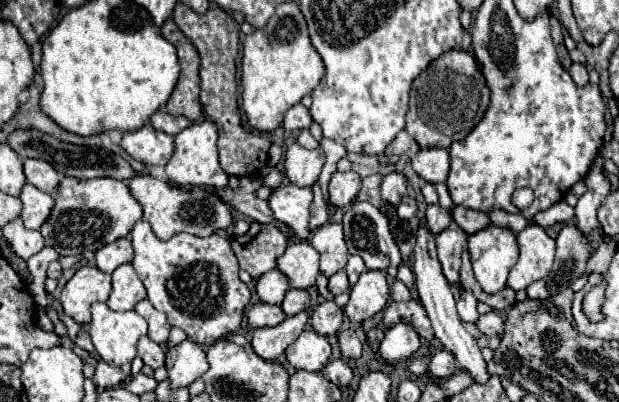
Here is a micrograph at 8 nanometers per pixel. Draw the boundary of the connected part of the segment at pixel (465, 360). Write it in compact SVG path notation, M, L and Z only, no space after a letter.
M418 226L418 240L416 240L416 248L414 248L414 276L416 276L416 288L418 288L418 296L432 320L432 328L434 328L434 334L436 338L444 344L446 350L450 350L460 368L466 370L474 382L478 384L486 384L492 374L488 372L488 364L484 362L482 358L482 352L476 344L476 340L464 330L462 326L462 320L458 318L458 312L456 312L456 300L454 300L454 294L452 294L452 286L444 280L444 274L440 272L440 262L436 258L436 246L434 246L434 236L428 228L424 226Z

